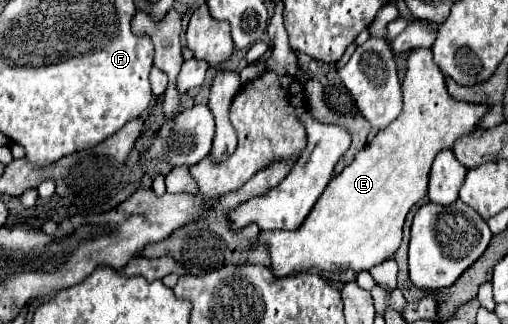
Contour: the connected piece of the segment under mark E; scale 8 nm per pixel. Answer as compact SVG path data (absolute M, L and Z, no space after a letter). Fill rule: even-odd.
M424 48L410 52L408 72L402 82L402 96L404 96L402 114L392 124L388 124L388 128L380 130L372 138L372 142L360 150L360 154L350 166L346 166L340 174L336 174L330 180L330 184L326 186L326 190L322 192L322 196L318 198L318 202L314 204L314 208L310 210L310 214L306 216L300 228L292 232L278 232L278 230L260 232L258 238L250 242L250 248L258 248L260 244L266 246L270 254L270 272L276 280L288 274L306 272L310 268L320 268L322 272L330 272L330 270L342 272L350 268L354 272L360 272L360 270L370 270L382 264L384 260L392 258L394 252L400 248L402 226L410 208L416 202L420 202L428 192L428 174L436 154L440 150L452 150L456 140L470 136L478 128L478 122L490 110L486 104L454 100L448 94L442 72L438 72L438 66L432 60L432 50L424 50Z

